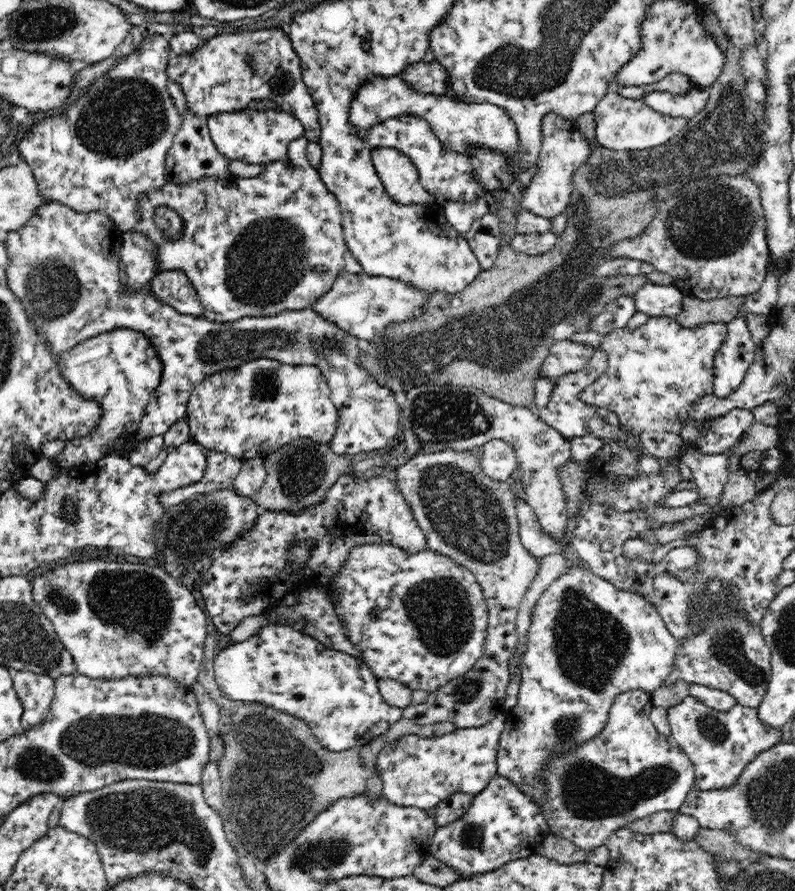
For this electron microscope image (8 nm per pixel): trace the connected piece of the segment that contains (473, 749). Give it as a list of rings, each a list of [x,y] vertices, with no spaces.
[[[507,714],[478,728],[456,728],[448,734],[423,738],[406,734],[388,743],[377,756],[377,770],[382,779],[384,797],[396,806],[433,811],[448,796],[463,792],[480,794],[496,776],[496,752],[501,732],[507,727]]]

